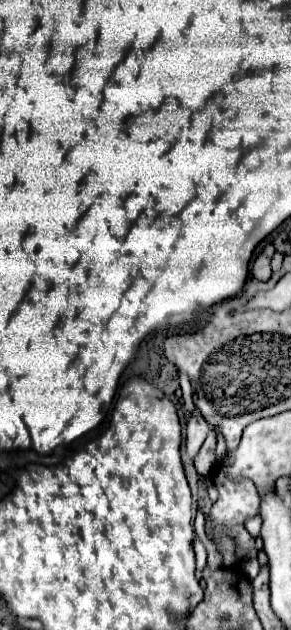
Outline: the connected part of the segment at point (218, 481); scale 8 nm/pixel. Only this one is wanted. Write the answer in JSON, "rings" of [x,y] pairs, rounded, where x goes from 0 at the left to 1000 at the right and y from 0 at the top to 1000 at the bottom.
{"rings":[[[749,740],[742,741],[739,752],[732,752],[729,763],[739,768],[739,775],[746,775],[746,781],[753,781],[753,794],[732,800],[725,813],[711,816],[711,829],[704,829],[711,848],[732,848],[732,841],[753,835],[759,848],[787,851],[808,860],[808,879],[814,879],[821,889],[869,889],[869,886],[883,886],[876,857],[863,854],[863,848],[835,835],[842,825],[876,819],[883,810],[890,810],[890,784],[883,784],[876,768],[856,760],[801,765],[777,756],[770,746]]]}

